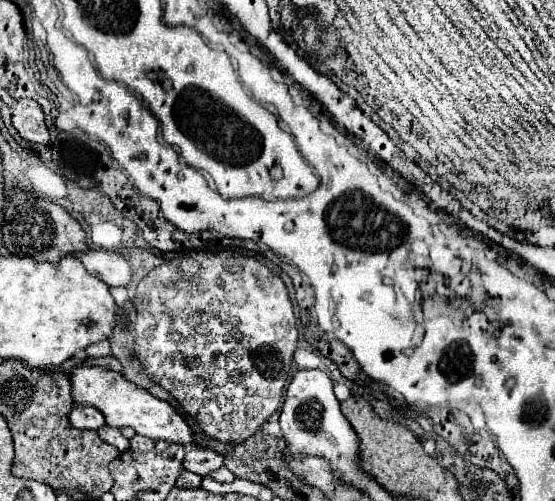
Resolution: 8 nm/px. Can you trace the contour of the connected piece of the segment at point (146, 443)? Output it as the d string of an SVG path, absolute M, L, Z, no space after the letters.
M134 436L130 440L130 444L132 444L132 450L140 450L140 452L154 450L154 440L152 438L146 438L146 436Z

